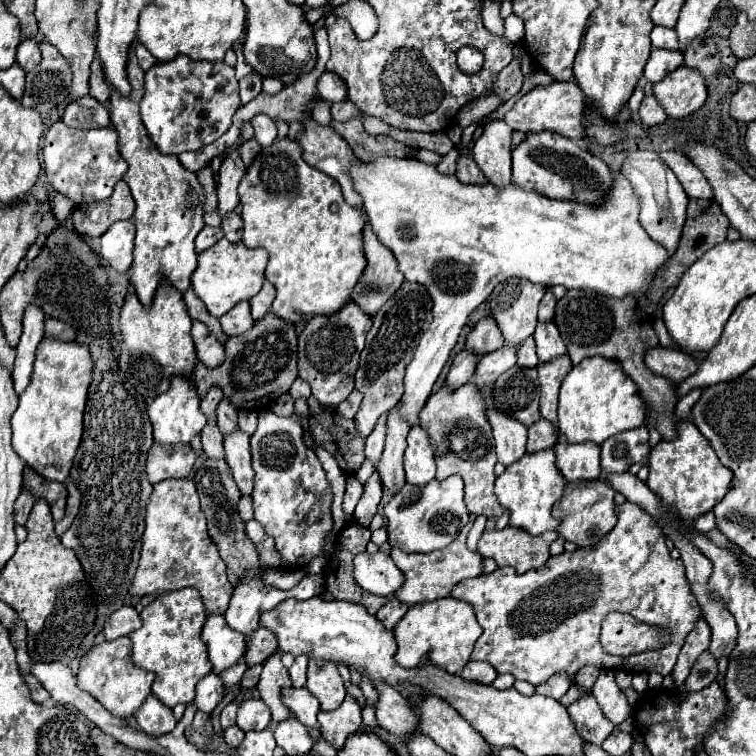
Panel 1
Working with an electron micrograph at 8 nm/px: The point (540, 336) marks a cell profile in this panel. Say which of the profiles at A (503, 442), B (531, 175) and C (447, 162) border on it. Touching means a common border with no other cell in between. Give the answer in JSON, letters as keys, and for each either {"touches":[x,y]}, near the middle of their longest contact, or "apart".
{"A":"apart","B":"apart","C":"apart"}

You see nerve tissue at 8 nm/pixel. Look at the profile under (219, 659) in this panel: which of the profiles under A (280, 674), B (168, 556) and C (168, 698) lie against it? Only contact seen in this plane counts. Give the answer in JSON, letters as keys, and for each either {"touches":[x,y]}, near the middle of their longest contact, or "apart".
{"A":"apart","B":{"touches":[216,614]},"C":{"touches":[206,644]}}

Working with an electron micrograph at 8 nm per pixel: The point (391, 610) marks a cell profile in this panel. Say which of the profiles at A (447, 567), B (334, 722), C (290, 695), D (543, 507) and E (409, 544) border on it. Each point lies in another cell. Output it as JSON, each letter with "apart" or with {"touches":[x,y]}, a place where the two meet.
{"A":{"touches":[400,600]},"B":"apart","C":"apart","D":"apart","E":"apart"}

